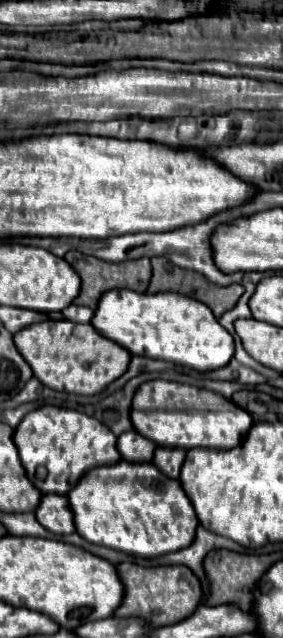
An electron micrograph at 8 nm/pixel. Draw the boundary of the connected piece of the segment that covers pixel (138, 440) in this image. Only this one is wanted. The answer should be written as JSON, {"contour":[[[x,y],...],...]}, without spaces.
{"contour":[[[135,429],[121,433],[117,439],[117,449],[123,459],[127,461],[151,461],[155,443],[143,435],[139,435]]]}

